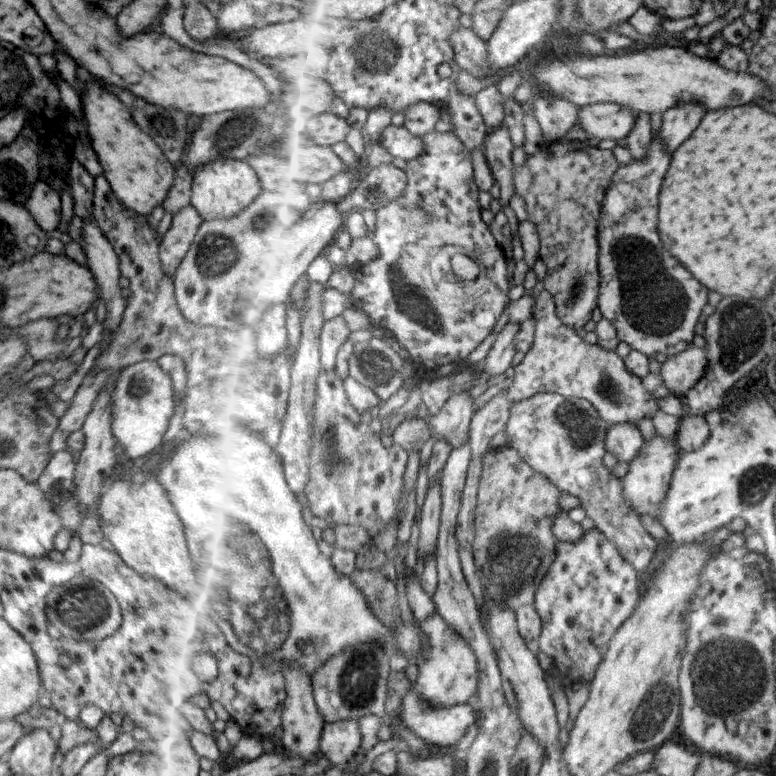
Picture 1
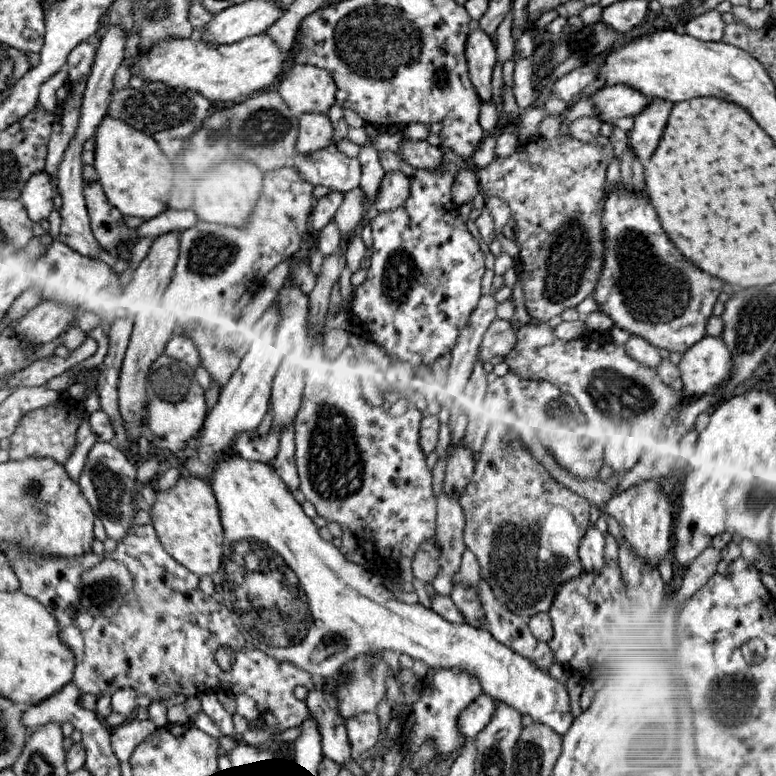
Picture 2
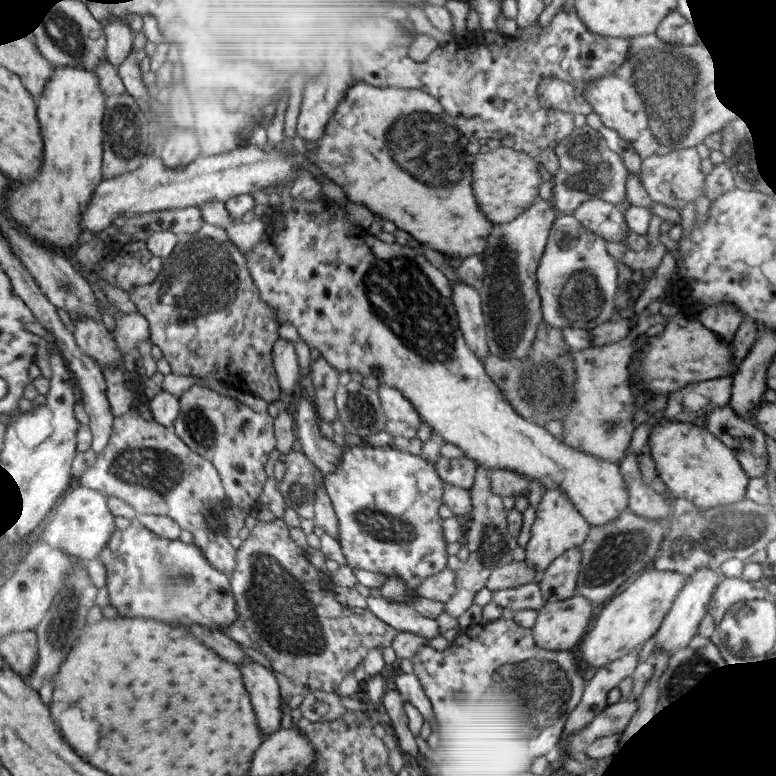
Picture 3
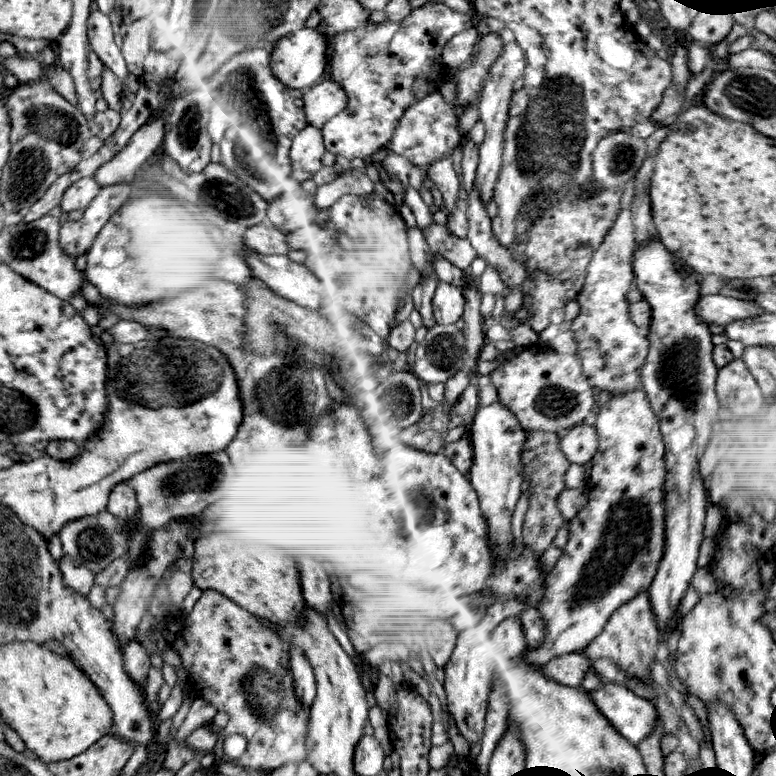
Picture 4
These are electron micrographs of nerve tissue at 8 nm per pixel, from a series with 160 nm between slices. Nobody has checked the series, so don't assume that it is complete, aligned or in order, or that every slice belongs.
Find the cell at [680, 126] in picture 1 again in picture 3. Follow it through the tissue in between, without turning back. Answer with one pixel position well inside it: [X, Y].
[263, 685]

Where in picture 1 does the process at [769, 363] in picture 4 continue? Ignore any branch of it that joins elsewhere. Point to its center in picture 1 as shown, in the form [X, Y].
[677, 373]

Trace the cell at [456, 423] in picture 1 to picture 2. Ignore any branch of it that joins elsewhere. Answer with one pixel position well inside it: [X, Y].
[464, 352]

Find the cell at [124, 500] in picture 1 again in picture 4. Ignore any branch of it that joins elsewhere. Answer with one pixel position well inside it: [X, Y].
[260, 578]

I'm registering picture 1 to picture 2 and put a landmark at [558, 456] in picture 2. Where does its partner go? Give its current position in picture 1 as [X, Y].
[547, 458]

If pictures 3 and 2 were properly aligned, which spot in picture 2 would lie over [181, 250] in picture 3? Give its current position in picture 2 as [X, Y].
[531, 609]

